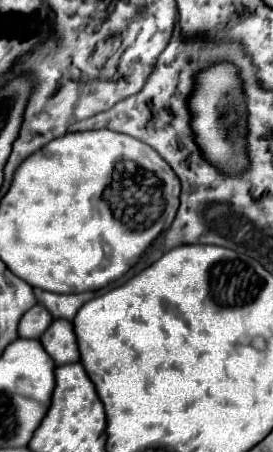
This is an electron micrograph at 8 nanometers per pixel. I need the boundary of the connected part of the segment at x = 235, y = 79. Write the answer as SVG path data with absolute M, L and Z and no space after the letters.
M219 61L219 63L213 63L211 67L201 69L193 77L193 81L195 81L195 87L187 99L187 109L191 113L191 129L195 129L195 141L199 141L199 149L207 153L207 161L219 167L221 173L231 173L231 175L243 173L243 169L249 165L247 161L247 95L243 89L239 67L231 61Z

